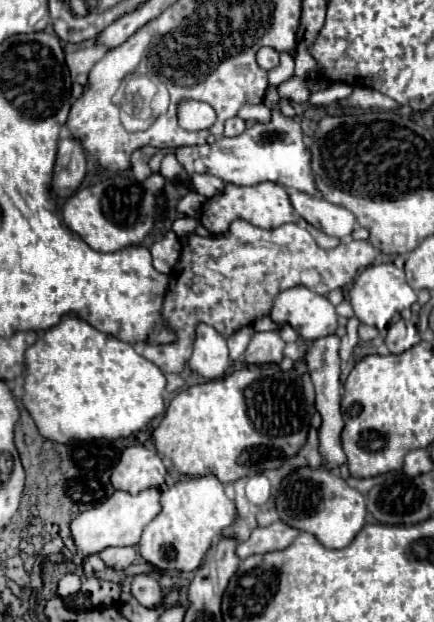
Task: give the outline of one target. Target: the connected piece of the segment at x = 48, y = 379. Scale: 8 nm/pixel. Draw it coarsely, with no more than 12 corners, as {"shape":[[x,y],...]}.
{"shape":[[62,315],[26,349],[40,435],[128,437],[164,413],[164,373]]}

